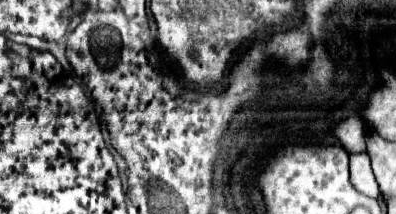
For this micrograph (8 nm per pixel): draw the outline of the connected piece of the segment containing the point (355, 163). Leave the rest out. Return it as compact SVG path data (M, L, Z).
M366 152L362 154L350 154L350 182L354 188L370 198L378 198L380 190L374 180L372 168L370 168L370 158Z

